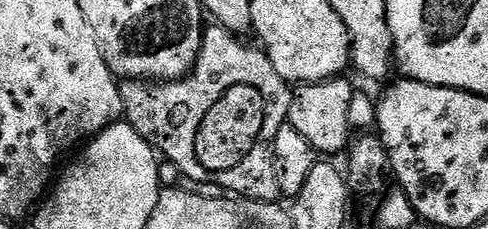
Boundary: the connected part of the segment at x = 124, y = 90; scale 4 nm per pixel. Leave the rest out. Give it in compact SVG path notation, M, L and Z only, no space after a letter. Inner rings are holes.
M212 23L204 30L204 38L200 44L200 54L196 60L196 65L185 77L179 81L134 81L124 79L119 82L120 98L122 99L123 120L142 135L152 148L165 162L169 161L178 172L188 181L197 181L207 185L216 185L221 191L227 191L232 195L239 195L249 201L270 201L279 202L281 200L278 179L274 175L274 163L272 162L272 144L274 135L278 135L278 127L286 123L266 123L262 141L258 139L258 147L254 153L230 175L224 173L206 173L202 167L196 167L194 163L194 151L192 151L192 141L196 127L206 113L208 105L224 91L226 85L236 83L236 81L284 81L278 71L274 71L274 63L270 63L268 54L263 48L255 44L247 45L244 39L237 34L226 31L221 25Z

